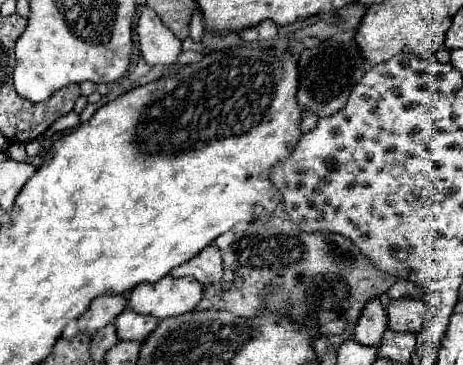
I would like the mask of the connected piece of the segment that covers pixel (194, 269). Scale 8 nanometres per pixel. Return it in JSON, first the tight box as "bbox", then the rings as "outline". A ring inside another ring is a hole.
{"bbox":[170,246,222,286],"outline":[[[206,246],[202,252],[198,252],[190,262],[184,262],[182,266],[170,270],[174,278],[182,276],[192,276],[196,278],[202,286],[210,286],[222,280],[222,256],[220,250],[214,246]]]}

